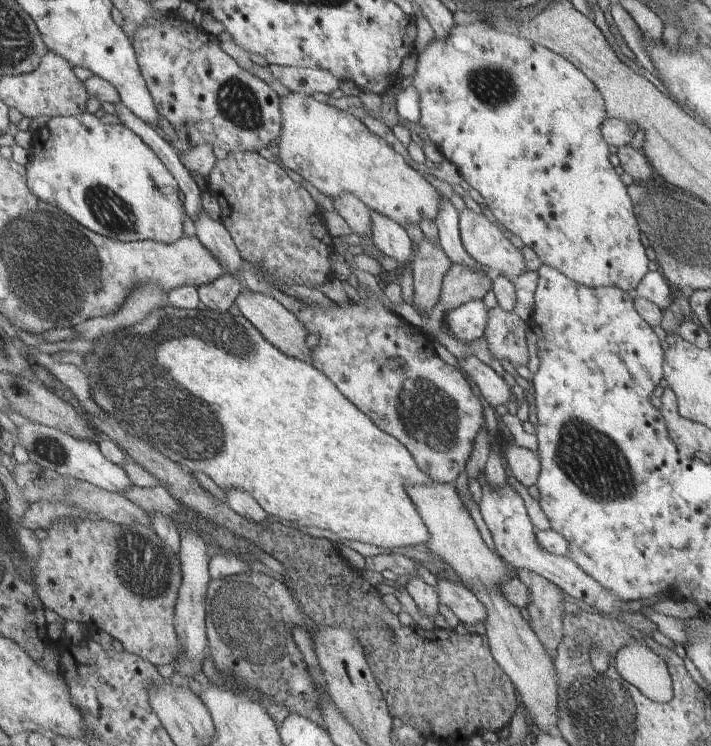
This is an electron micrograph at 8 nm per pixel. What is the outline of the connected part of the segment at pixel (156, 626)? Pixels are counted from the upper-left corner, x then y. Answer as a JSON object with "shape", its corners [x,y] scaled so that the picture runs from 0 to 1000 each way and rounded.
{"shape":[[[135,694],[118,697],[110,702],[82,701],[73,702],[68,713],[60,713],[56,717],[56,745],[53,745],[53,756],[48,764],[48,777],[52,783],[52,798],[56,800],[59,810],[84,824],[93,832],[105,832],[108,835],[118,835],[127,840],[128,845],[145,845],[152,847],[160,857],[166,858],[176,873],[183,877],[194,878],[221,893],[226,890],[243,890],[250,885],[250,877],[256,875],[256,863],[248,853],[248,815],[250,810],[250,794],[255,794],[256,786],[256,752],[248,740],[242,740],[242,735],[236,735],[215,708],[200,705],[198,702],[163,702],[158,698],[143,697]]]}

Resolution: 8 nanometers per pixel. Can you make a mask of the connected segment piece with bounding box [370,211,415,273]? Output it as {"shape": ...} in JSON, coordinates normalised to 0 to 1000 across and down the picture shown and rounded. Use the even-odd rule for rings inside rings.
{"shape":[[[520,283],[520,292],[523,292],[523,324],[537,339],[560,351],[558,366],[561,366],[571,354],[575,354],[578,339],[584,336],[572,307],[532,284]]]}

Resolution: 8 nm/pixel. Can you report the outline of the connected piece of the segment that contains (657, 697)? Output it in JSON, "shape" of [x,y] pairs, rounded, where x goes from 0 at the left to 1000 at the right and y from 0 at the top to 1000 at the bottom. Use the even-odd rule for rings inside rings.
{"shape":[[[886,855],[883,863],[872,869],[865,879],[869,903],[899,922],[914,938],[937,944],[947,934],[947,912],[940,898],[938,890],[928,877],[923,877],[909,861]]]}

